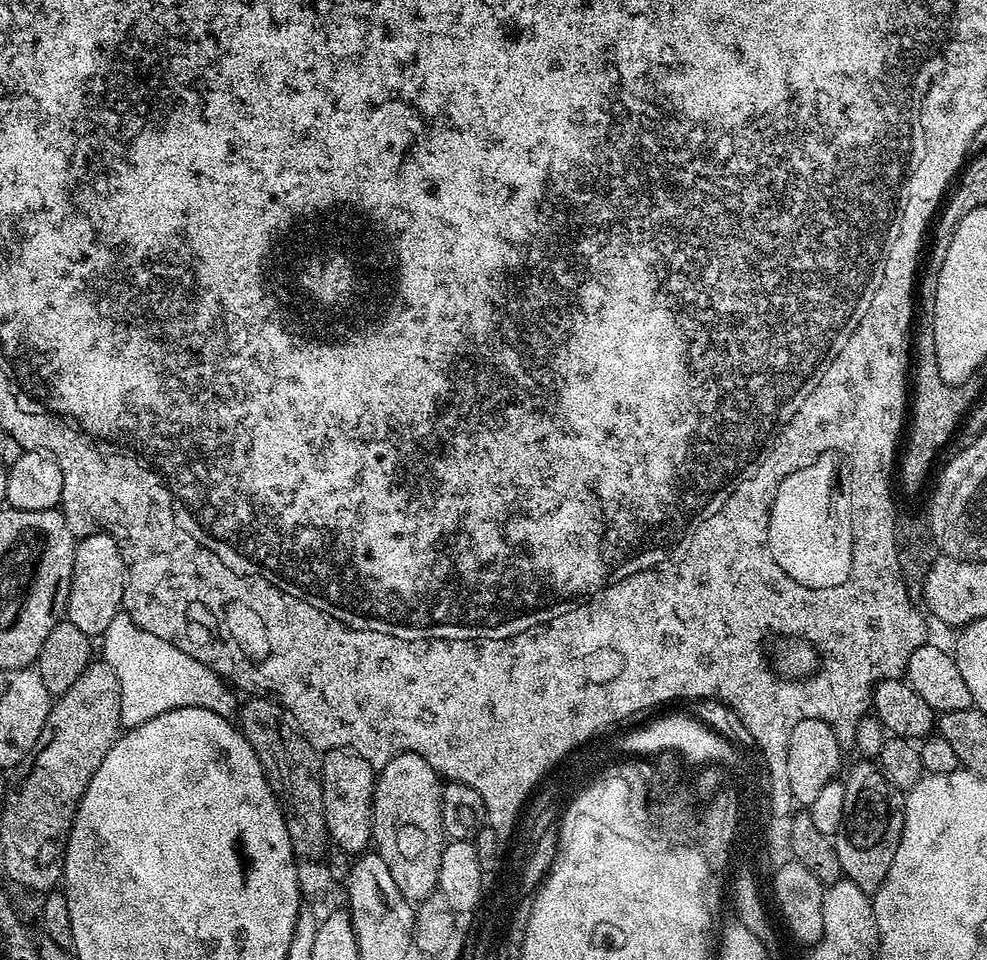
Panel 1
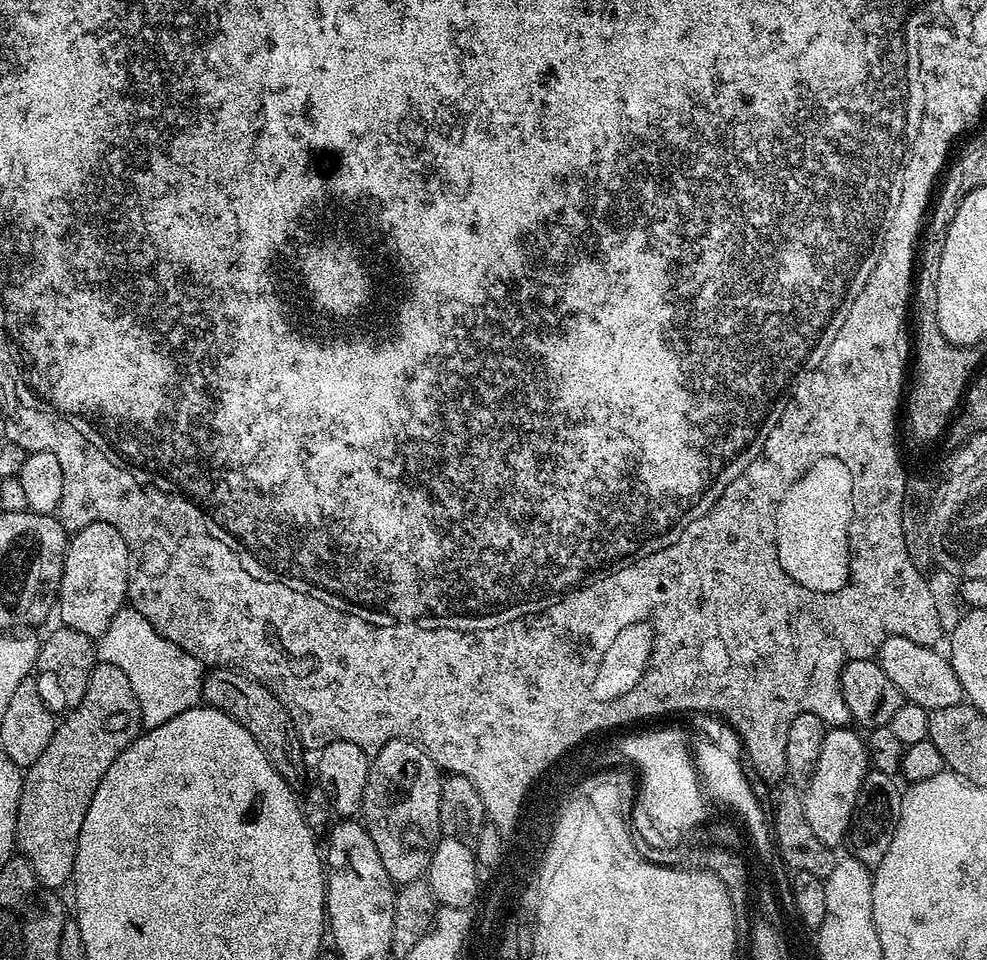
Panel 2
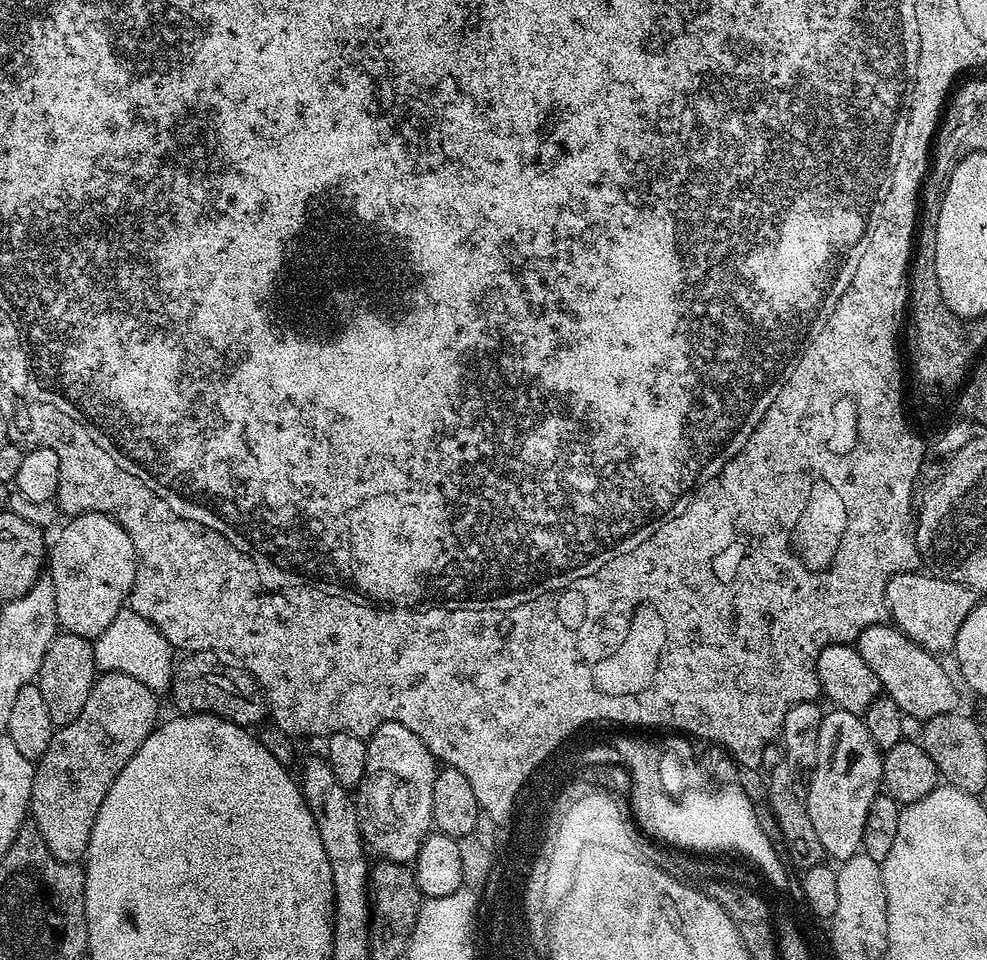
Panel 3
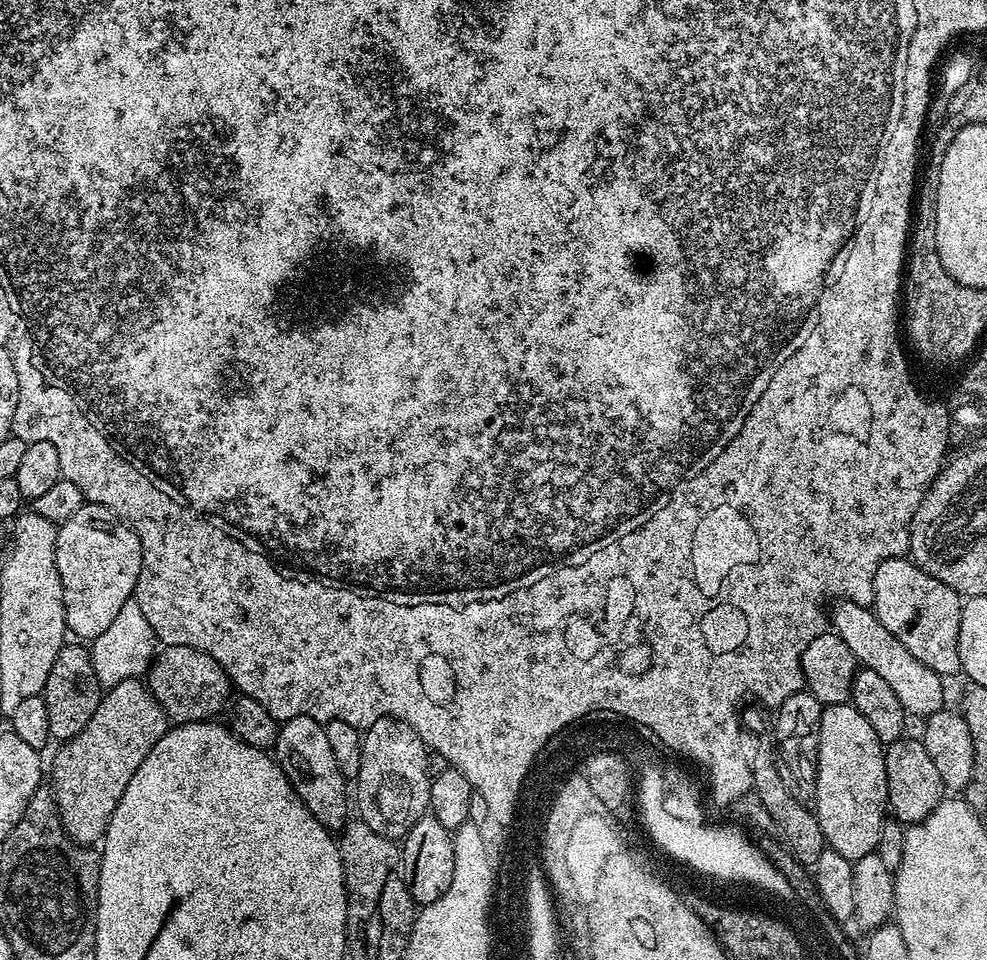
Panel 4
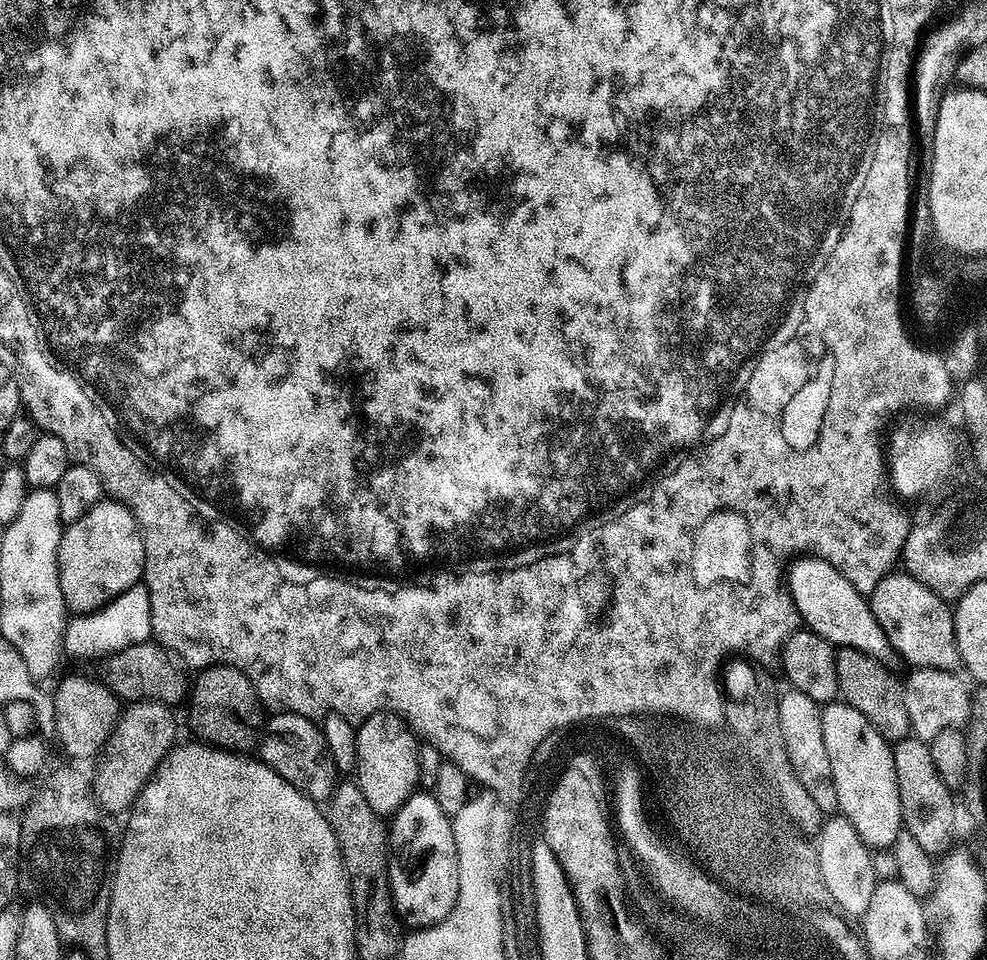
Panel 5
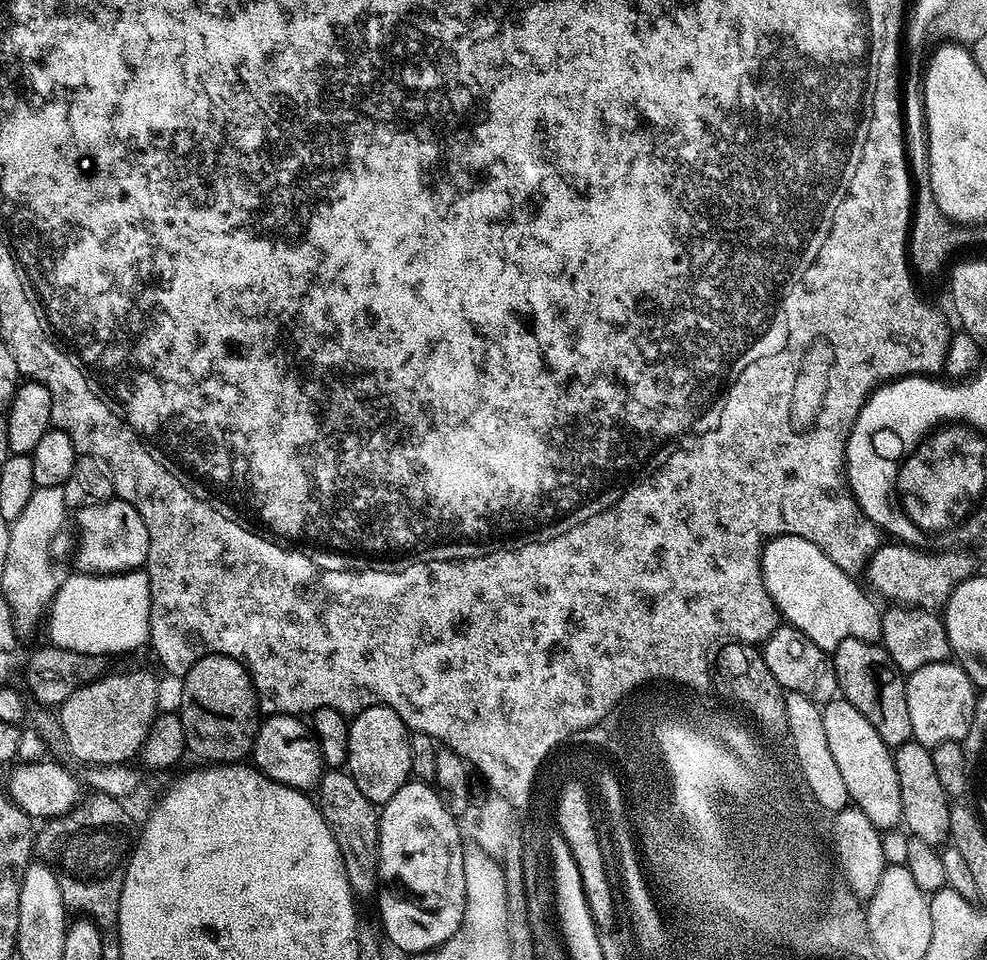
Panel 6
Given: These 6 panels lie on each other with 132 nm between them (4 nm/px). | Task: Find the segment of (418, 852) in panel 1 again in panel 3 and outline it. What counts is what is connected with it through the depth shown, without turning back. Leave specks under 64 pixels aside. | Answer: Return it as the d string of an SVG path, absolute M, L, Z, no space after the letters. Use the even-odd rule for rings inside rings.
M386 722L382 726L378 726L378 730L372 733L370 739L367 741L367 745L368 753L366 754L366 770L364 771L364 777L360 779L359 785L354 792L356 813L360 819L360 833L364 836L365 845L367 845L371 851L373 848L373 850L377 852L377 857L389 860L395 864L402 864L405 866L411 865L413 861L415 861L418 850L422 850L424 840L434 828L432 811L434 810L434 778L438 771L438 761L429 750L425 737L421 735L420 732L406 730L406 726L402 726L402 722Z

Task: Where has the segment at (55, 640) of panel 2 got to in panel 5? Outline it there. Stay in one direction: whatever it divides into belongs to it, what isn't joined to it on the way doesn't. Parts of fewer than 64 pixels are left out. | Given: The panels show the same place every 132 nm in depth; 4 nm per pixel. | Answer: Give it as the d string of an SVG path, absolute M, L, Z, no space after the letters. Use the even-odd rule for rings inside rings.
M68 676L52 692L55 739L60 739L61 746L76 760L91 761L99 753L122 711L121 701L116 699L108 685L96 680L88 676Z

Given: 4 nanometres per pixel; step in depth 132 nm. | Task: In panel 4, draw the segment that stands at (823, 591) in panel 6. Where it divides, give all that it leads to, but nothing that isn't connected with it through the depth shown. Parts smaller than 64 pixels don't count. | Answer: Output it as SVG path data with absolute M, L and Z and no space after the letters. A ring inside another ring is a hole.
M841 600L833 608L833 612L832 609L830 612L831 631L836 632L846 646L850 646L850 654L854 654L863 667L874 670L874 674L880 675L888 683L898 702L902 702L905 713L913 712L927 718L945 707L945 681L934 670L930 670L930 666L922 666L922 662L918 662L918 658L914 658L914 654L910 654L910 650L906 650L906 646L902 646L902 642L898 642L890 630L886 630L886 626L882 626L871 607Z

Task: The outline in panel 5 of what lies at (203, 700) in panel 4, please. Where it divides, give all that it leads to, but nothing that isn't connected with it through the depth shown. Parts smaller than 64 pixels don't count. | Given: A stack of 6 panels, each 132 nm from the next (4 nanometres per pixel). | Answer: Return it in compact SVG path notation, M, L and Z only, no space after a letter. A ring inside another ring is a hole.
M155 642L135 644L126 650L116 652L103 661L102 667L104 667L103 683L108 685L108 689L121 702L158 700L161 704L176 706L176 703L183 696L185 699L190 692L190 680L180 673L181 665L173 659L167 648Z

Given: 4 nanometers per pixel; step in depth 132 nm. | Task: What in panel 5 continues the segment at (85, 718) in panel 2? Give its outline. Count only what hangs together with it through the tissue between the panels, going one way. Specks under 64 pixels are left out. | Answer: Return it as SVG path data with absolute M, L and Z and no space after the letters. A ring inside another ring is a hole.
M138 700L129 703L116 717L112 733L105 740L95 761L96 773L91 773L90 776L94 799L105 812L127 813L162 758L177 743L176 720L172 717L172 712L169 705L161 704L158 700Z

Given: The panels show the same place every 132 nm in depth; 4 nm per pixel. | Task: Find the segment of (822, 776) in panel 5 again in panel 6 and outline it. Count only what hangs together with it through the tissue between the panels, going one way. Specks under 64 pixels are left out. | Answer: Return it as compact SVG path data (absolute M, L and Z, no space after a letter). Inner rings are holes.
M789 692L783 697L783 708L782 719L788 724L790 738L794 738L798 766L806 778L806 786L810 786L810 794L814 794L814 798L829 814L835 814L849 807L846 781L838 770L838 762L834 762L834 754L830 754L830 742L826 742L826 726L822 726L821 705L802 694Z

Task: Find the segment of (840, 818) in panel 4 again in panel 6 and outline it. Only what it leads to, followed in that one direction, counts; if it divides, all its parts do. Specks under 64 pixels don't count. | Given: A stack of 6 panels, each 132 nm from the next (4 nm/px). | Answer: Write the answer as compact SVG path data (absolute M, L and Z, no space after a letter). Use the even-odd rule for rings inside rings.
M843 698L823 705L822 726L826 726L830 754L834 754L834 762L838 762L838 770L846 781L849 801L863 810L874 827L895 829L902 820L902 790L898 790L898 770L894 766L893 749L878 738L878 730L866 722L866 714Z

